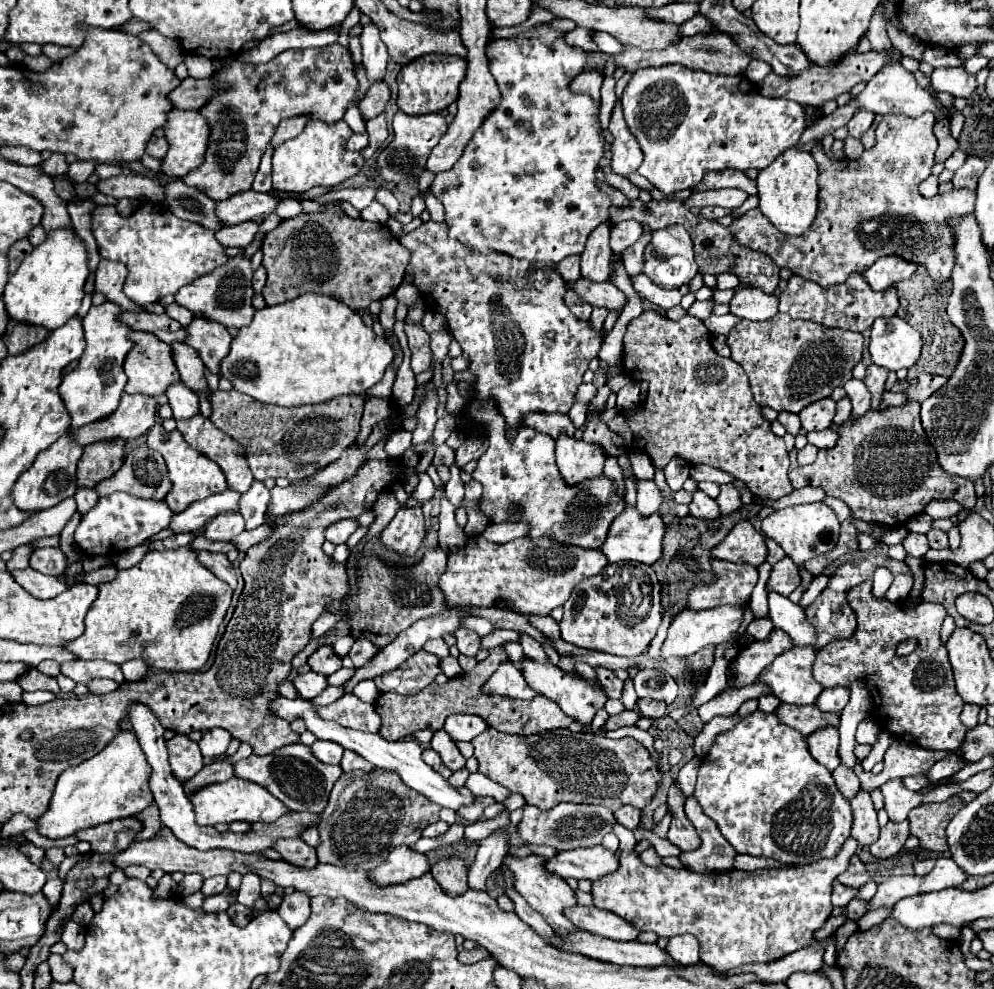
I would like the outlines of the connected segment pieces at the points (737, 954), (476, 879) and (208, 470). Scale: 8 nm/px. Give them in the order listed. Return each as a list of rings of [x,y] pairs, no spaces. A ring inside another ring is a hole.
[[[617,824],[613,832],[621,842],[619,844],[621,866],[617,872],[593,882],[591,888],[593,904],[597,908],[615,912],[617,916],[625,918],[639,932],[651,930],[657,936],[665,936],[665,938],[677,934],[693,934],[701,946],[701,960],[711,968],[717,968],[719,972],[739,968],[741,964],[767,964],[779,960],[781,956],[787,956],[789,952],[809,946],[813,940],[813,932],[817,932],[833,912],[833,904],[831,904],[833,880],[835,876],[845,872],[851,856],[857,850],[857,842],[849,838],[843,844],[841,852],[837,852],[837,856],[827,860],[817,860],[815,864],[801,864],[801,866],[781,864],[779,868],[759,868],[753,872],[733,870],[733,872],[719,872],[713,876],[705,876],[691,872],[687,868],[675,870],[663,864],[647,866],[639,860],[639,854],[635,852],[637,840],[633,832],[623,828],[621,824]]]
[[[499,830],[497,834],[491,834],[479,842],[477,858],[469,868],[469,888],[485,890],[485,880],[489,872],[501,866],[507,848],[509,848],[509,830]]]
[[[155,424],[149,434],[147,434],[147,440],[145,444],[151,448],[151,450],[157,450],[163,458],[165,458],[165,464],[167,464],[167,476],[171,480],[171,490],[169,494],[165,496],[165,502],[169,504],[171,512],[183,512],[189,504],[197,502],[197,500],[203,500],[211,494],[217,494],[217,492],[223,492],[227,490],[227,482],[225,482],[225,476],[221,472],[221,468],[209,460],[207,456],[199,454],[197,450],[193,450],[185,440],[183,436],[173,430],[173,432],[165,432],[161,424]]]

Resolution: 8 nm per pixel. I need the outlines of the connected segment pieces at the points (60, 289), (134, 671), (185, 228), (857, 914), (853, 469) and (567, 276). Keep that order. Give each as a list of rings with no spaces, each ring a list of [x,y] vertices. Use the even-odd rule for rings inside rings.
[[[53,230],[17,268],[3,292],[7,316],[13,322],[43,326],[47,330],[61,328],[73,318],[83,300],[83,284],[89,276],[87,250],[73,230]]]
[[[127,660],[125,664],[121,664],[121,672],[127,682],[139,682],[147,676],[149,664],[145,664],[145,660]]]
[[[145,202],[135,208],[129,218],[121,216],[115,206],[95,206],[91,212],[91,230],[101,258],[117,260],[127,266],[129,274],[123,292],[137,304],[159,302],[227,262],[223,246],[215,240],[215,232],[173,216],[165,204]]]
[[[853,898],[847,906],[845,906],[845,910],[841,908],[841,912],[849,918],[849,920],[853,920],[853,922],[857,922],[861,916],[865,916],[867,914],[867,900],[863,900],[863,898]]]
[[[871,364],[867,368],[865,384],[873,394],[871,410],[857,422],[833,426],[839,432],[837,446],[831,450],[819,450],[819,456],[813,464],[799,466],[789,472],[789,482],[793,488],[819,486],[825,490],[827,496],[839,498],[851,508],[851,516],[843,522],[841,538],[835,550],[805,562],[805,568],[813,576],[819,576],[825,570],[825,566],[837,560],[839,556],[859,550],[857,538],[851,538],[851,524],[855,518],[889,528],[901,528],[913,516],[923,514],[925,506],[931,500],[955,500],[965,510],[973,510],[977,502],[973,484],[969,480],[949,476],[937,464],[935,450],[929,444],[929,440],[925,440],[927,436],[919,420],[919,404],[913,402],[883,412],[877,410],[877,404],[881,404],[881,392],[885,388],[885,368]]]
[[[569,256],[569,258],[561,260],[561,264],[557,264],[555,268],[557,268],[559,276],[565,280],[567,286],[581,278],[581,274],[579,274],[579,256]]]

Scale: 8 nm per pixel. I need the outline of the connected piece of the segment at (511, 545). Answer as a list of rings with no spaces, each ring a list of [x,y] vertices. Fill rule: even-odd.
[[[471,536],[463,550],[455,554],[447,554],[447,568],[439,578],[439,586],[445,594],[447,610],[441,612],[441,616],[429,616],[413,622],[391,644],[381,648],[369,664],[357,668],[353,678],[345,682],[345,694],[351,694],[353,686],[361,680],[377,678],[383,676],[385,672],[393,672],[409,656],[419,652],[427,640],[445,634],[455,634],[455,628],[459,628],[461,622],[471,616],[471,614],[463,614],[465,608],[481,608],[481,606],[491,608],[497,604],[497,600],[503,600],[517,614],[549,616],[553,608],[563,606],[567,602],[571,590],[581,580],[599,574],[605,566],[607,560],[601,550],[583,550],[577,546],[561,544],[553,540],[553,536],[539,536],[537,540],[525,536],[525,538],[511,540],[507,544],[495,544],[485,540],[483,536]]]

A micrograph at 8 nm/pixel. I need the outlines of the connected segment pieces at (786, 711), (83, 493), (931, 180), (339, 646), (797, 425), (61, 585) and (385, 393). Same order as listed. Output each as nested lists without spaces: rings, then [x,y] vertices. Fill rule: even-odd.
[[[781,704],[775,714],[779,720],[795,730],[799,730],[805,736],[811,736],[813,732],[835,726],[839,728],[839,714],[827,714],[821,712],[817,706],[793,706],[793,704]]]
[[[79,488],[75,492],[75,502],[77,502],[77,512],[83,516],[87,510],[93,508],[93,504],[97,504],[99,496],[95,494],[95,490],[91,488]]]
[[[931,174],[921,186],[919,186],[919,192],[925,196],[925,198],[931,198],[931,196],[935,196],[937,194],[937,190],[939,190],[939,180],[937,180],[937,176],[935,174]]]
[[[346,635],[336,640],[333,645],[333,649],[337,656],[342,658],[344,655],[349,653],[349,650],[351,649],[351,646],[354,642],[355,639],[352,636]]]
[[[779,412],[779,422],[785,426],[785,430],[793,436],[799,434],[801,430],[801,422],[799,422],[799,416],[797,414],[789,414],[789,412]]]
[[[25,568],[25,570],[15,570],[11,572],[15,582],[27,590],[31,596],[41,598],[41,600],[49,600],[59,596],[61,592],[67,590],[65,578],[53,578],[53,576],[45,576],[33,568]]]
[[[393,362],[389,364],[389,370],[385,370],[385,376],[373,386],[369,388],[369,396],[377,396],[377,398],[391,398],[391,386],[395,382],[395,368],[393,368]]]

